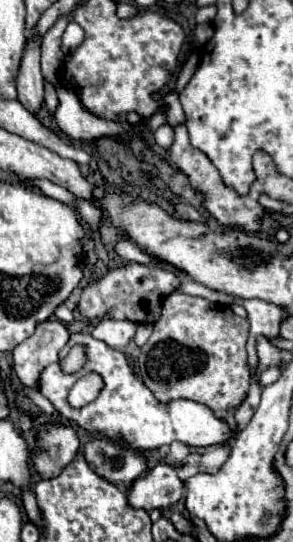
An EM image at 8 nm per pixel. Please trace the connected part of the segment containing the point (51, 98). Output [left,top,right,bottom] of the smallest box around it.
[45,83,59,115]

